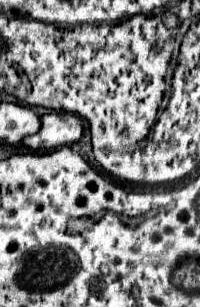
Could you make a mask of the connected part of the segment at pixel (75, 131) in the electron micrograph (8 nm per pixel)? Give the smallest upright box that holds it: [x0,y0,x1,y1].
[22,112,82,148]

